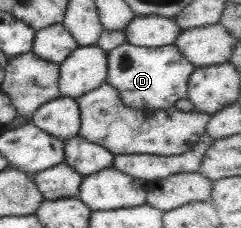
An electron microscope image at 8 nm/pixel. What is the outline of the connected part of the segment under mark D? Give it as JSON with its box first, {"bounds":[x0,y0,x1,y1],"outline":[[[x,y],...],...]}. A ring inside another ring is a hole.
{"bounds":[105,42,196,111],"outline":[[[125,42],[109,50],[106,60],[105,82],[118,91],[121,103],[148,111],[168,108],[176,101],[186,99],[188,79],[196,68],[174,45],[144,48]]]}

